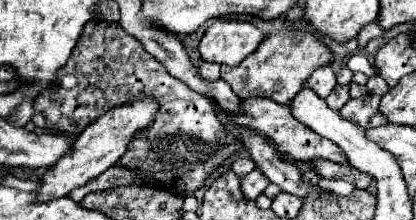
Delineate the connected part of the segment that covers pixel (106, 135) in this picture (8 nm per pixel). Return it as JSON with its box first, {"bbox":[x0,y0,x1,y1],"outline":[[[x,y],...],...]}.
{"bbox":[38,97,158,201],"outline":[[[144,97],[140,101],[116,105],[110,111],[106,111],[102,117],[98,117],[94,123],[90,123],[78,135],[76,149],[72,149],[72,153],[68,153],[68,157],[64,157],[64,161],[60,161],[60,165],[52,165],[52,169],[48,169],[42,175],[44,185],[38,191],[42,201],[50,201],[52,197],[64,197],[70,191],[74,191],[74,189],[86,185],[88,181],[96,179],[100,173],[104,173],[112,165],[116,165],[120,161],[120,157],[128,151],[128,145],[134,139],[134,135],[138,135],[140,131],[148,129],[154,123],[156,113],[158,113],[156,99]]]}

